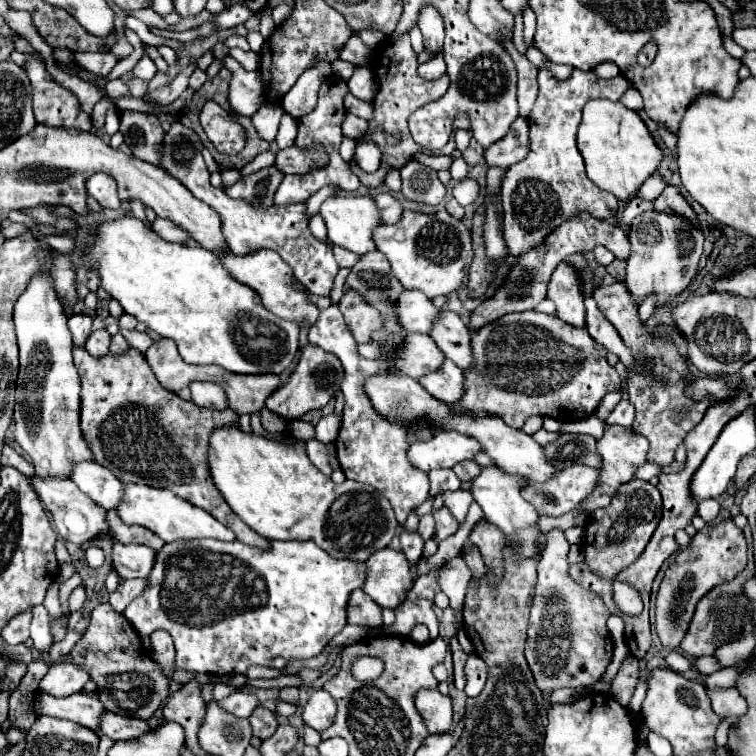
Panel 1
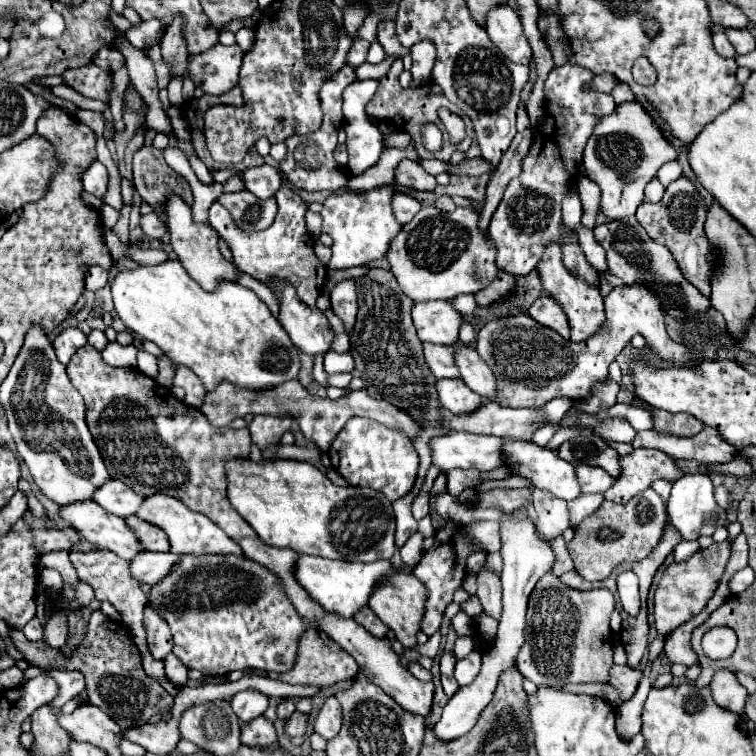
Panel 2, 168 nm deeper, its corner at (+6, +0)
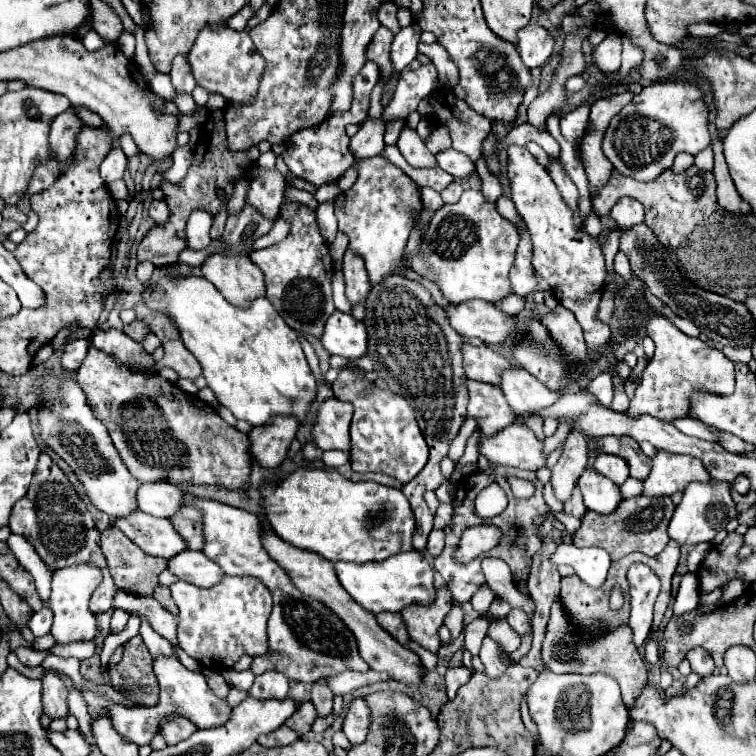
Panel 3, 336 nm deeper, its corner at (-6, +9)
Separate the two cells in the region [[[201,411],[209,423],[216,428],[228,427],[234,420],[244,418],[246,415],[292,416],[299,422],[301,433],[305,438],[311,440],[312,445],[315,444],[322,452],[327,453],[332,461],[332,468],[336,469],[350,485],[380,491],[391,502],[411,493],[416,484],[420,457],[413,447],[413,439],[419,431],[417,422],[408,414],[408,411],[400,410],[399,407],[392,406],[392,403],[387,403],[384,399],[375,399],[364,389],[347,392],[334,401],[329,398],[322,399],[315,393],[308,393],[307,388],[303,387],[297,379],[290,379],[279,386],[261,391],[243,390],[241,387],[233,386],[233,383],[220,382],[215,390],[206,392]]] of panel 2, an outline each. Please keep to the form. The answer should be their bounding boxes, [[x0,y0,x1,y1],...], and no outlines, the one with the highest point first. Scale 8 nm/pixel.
[[201,379,419,453],[326,416,420,502]]

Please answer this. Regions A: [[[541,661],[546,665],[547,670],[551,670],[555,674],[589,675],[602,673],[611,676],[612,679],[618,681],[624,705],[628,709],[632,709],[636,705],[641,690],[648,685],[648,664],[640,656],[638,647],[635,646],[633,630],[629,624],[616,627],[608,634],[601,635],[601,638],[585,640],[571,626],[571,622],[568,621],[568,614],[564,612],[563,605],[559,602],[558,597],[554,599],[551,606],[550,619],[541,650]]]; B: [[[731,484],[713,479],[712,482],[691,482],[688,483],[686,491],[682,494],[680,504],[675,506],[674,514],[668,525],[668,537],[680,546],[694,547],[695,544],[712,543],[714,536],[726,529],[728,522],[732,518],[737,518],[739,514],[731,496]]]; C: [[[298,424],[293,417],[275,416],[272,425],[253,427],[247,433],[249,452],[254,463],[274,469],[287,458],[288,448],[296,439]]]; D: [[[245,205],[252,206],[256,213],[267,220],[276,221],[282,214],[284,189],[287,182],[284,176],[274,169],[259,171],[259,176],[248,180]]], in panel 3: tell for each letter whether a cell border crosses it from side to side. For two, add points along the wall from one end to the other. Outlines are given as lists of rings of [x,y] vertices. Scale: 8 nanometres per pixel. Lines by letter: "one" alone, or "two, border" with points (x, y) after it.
A: one
B: one
C: one
D: one

